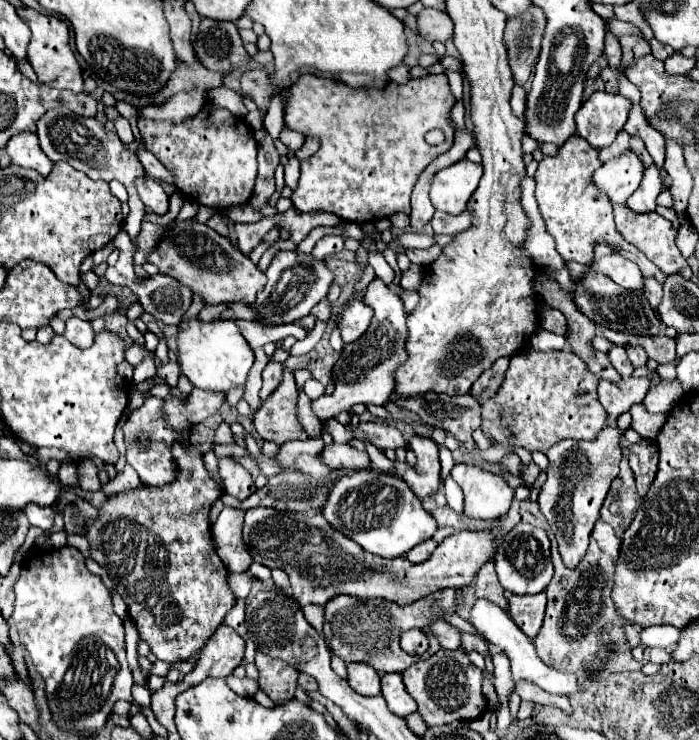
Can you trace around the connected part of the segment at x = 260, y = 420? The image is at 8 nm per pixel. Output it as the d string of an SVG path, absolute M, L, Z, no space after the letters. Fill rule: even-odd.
M283 368L281 384L265 402L261 402L261 406L253 414L253 426L263 440L285 444L289 440L307 438L295 414L297 394L299 390L297 390L293 372L289 368Z

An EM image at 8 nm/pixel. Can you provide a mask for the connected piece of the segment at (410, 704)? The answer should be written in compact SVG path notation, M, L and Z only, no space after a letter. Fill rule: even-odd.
M383 674L381 676L381 694L387 700L387 706L397 716L407 716L417 710L417 702L407 694L401 674Z

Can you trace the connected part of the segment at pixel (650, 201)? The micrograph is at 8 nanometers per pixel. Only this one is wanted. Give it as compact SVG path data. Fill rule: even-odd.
M649 166L643 174L641 186L631 194L631 200L627 200L627 206L633 212L653 212L657 208L657 196L661 192L661 180L659 180L659 168Z

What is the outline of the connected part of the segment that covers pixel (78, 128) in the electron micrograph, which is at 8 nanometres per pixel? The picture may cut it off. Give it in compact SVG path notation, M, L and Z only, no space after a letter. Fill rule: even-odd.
M51 108L47 110L37 124L37 136L41 142L41 150L47 154L49 160L53 162L67 162L71 164L75 170L85 172L91 180L119 180L127 192L129 192L129 216L125 220L123 230L129 234L131 242L135 244L139 230L141 230L141 220L143 220L143 202L137 196L135 184L133 180L143 176L145 170L137 158L135 152L131 152L115 132L105 130L105 126L93 118L83 118L83 116L75 116L75 112L67 110L67 108Z

